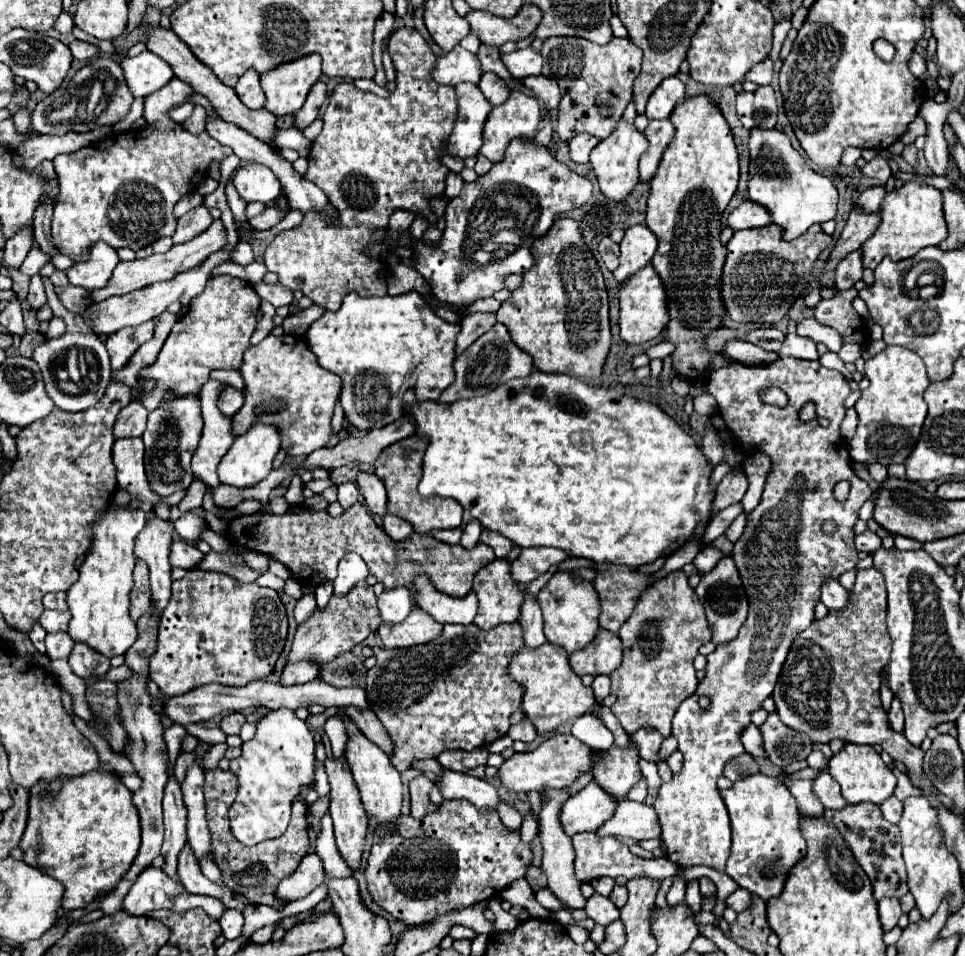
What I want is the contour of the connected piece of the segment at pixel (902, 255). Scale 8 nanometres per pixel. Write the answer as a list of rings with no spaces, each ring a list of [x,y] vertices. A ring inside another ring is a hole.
[[[911,179],[903,187],[889,191],[879,211],[883,221],[881,221],[881,227],[875,231],[875,235],[863,245],[863,267],[875,269],[877,263],[887,255],[893,261],[915,257],[923,247],[939,245],[947,237],[941,191],[935,187],[923,185],[921,181]]]

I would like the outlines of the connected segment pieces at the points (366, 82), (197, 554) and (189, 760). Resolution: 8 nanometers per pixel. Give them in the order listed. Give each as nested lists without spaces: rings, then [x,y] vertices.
[[[355,79],[353,83],[355,83],[361,91],[371,91],[371,93],[383,98],[388,97],[390,93],[386,88],[377,85],[373,79]]]
[[[175,541],[173,547],[171,547],[171,563],[173,563],[173,567],[191,569],[201,559],[203,559],[203,553],[195,545],[191,545],[191,543]]]
[[[194,752],[179,754],[174,768],[175,777],[177,781],[179,781],[179,783],[182,783],[184,781],[188,766],[193,764],[194,762]]]

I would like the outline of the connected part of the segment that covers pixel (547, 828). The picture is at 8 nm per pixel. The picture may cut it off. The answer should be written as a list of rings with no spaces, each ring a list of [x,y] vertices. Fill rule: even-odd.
[[[545,789],[545,793],[549,795],[549,803],[543,805],[539,821],[541,821],[541,829],[539,829],[539,837],[543,843],[543,871],[547,875],[547,883],[549,889],[561,899],[565,901],[569,907],[585,907],[585,897],[579,891],[579,881],[573,873],[573,859],[575,859],[575,851],[573,851],[573,843],[571,839],[563,833],[561,823],[559,823],[559,811],[561,811],[561,803],[567,799],[567,795],[559,789]]]

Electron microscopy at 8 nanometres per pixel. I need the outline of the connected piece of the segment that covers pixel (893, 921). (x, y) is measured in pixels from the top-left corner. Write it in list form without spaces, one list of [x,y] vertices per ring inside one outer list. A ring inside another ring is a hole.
[[[881,899],[879,901],[879,917],[883,923],[883,929],[889,931],[897,925],[899,917],[901,917],[901,901],[899,899]]]

